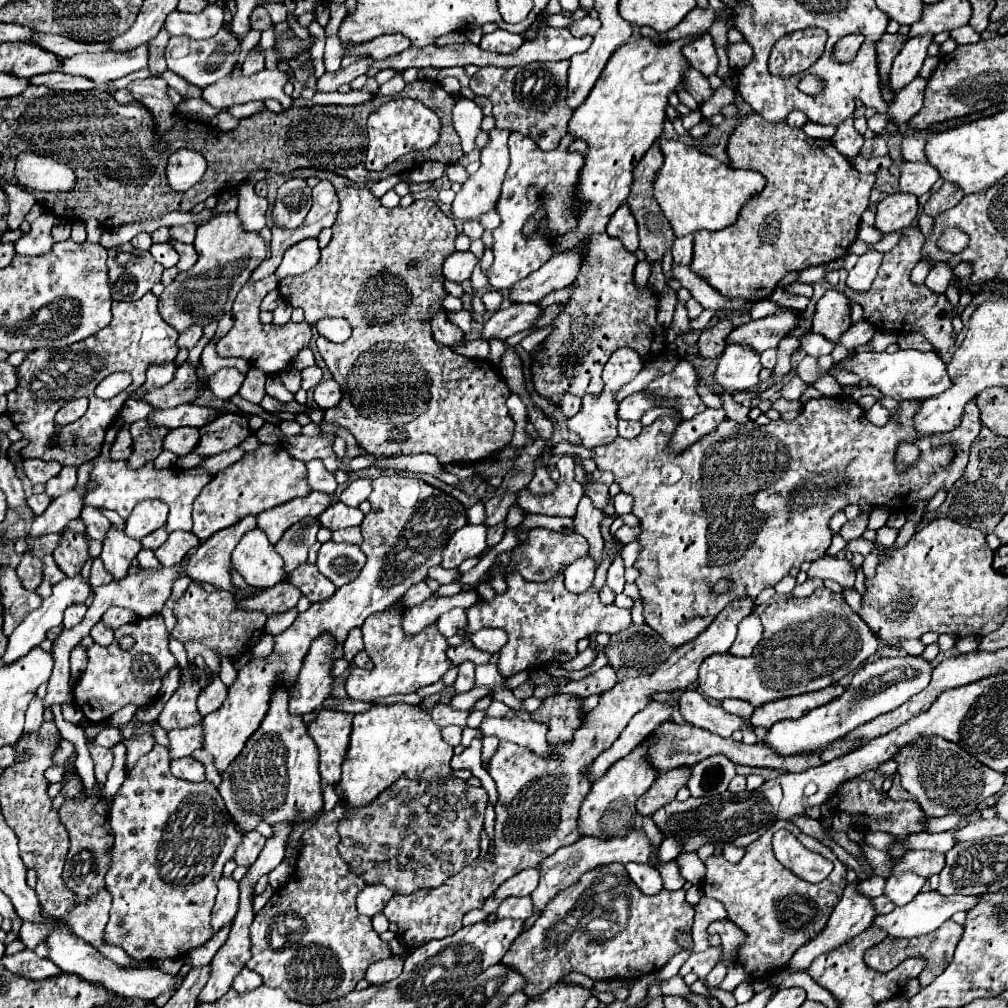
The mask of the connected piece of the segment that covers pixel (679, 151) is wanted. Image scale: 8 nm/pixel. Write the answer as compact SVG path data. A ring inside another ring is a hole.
M661 139L663 165L655 173L653 197L659 203L663 215L673 227L675 237L695 231L719 231L735 223L739 207L743 207L753 195L765 187L765 179L747 169L729 169L717 159L689 147L681 141Z

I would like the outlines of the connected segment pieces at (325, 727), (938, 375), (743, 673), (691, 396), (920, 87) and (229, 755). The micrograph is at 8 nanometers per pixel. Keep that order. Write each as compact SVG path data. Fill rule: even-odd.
M321 709L315 723L307 725L309 737L319 747L319 773L321 783L335 785L340 781L341 765L349 747L353 713L337 713Z
M897 351L897 353L855 353L845 363L835 363L827 373L835 375L835 369L843 369L849 373L859 375L861 379L867 379L869 385L877 387L883 395L893 397L897 401L911 401L911 399L929 399L945 389L949 389L949 375L945 371L945 363L939 359L935 351L921 353L921 351Z
M819 587L809 597L803 599L791 599L791 597L779 597L771 605L767 605L761 613L763 623L763 639L753 649L753 653L745 659L739 659L731 653L711 655L705 659L705 663L699 669L699 689L705 697L723 701L727 697L749 701L755 707L761 707L769 701L777 701L783 697L803 695L809 691L817 691L823 687L829 687L831 683L837 683L847 673L859 669L879 647L877 637L865 627L861 617L851 611L851 607L845 603L841 593L833 593L827 587Z
M683 361L677 363L677 367L651 381L643 393L657 395L665 407L675 409L681 419L691 419L693 415L701 413L705 409L701 397L697 395L697 373L691 363Z
M915 77L909 87L904 87L903 91L896 93L895 99L885 115L873 115L867 119L869 129L885 129L889 123L894 123L897 127L909 123L913 115L923 107L923 91L925 91L927 79Z
M381 475L371 481L371 487L373 491L367 497L371 511L361 523L361 549L367 555L361 575L339 587L331 599L313 603L305 613L299 613L289 629L273 635L273 653L257 657L241 667L235 683L229 687L229 697L223 707L203 719L205 749L213 753L219 771L225 771L225 767L241 753L245 741L259 729L269 711L273 689L279 685L287 689L293 687L313 639L329 633L335 643L345 643L351 629L361 627L369 615L387 611L411 585L423 581L427 569L441 563L441 551L449 541L449 535L467 525L465 507L457 499L433 489L417 477Z

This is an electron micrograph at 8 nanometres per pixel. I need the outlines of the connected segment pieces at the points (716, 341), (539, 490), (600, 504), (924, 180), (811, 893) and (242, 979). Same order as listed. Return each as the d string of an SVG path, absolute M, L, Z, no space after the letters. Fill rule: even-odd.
M719 319L715 325L709 325L709 327L701 333L701 337L699 337L699 341L697 341L699 353L701 353L703 357L707 357L707 359L719 357L719 355L723 353L723 349L727 347L727 337L729 337L729 333L731 333L733 329L735 329L733 323L727 321L727 319Z
M539 467L535 471L535 477L531 479L529 487L527 487L533 495L545 495L545 493L551 493L553 489L557 489L557 483L549 479L547 475L547 467Z
M585 473L585 479L587 479L587 487L585 487L585 495L589 495L589 499L593 501L593 505L597 509L603 509L611 499L609 499L609 487L603 485L603 483L593 483L591 481L591 473Z
M903 161L899 165L901 177L899 177L899 187L903 193L911 193L915 197L931 191L933 183L939 179L937 171L929 163L909 163Z
M777 821L765 835L761 835L757 841L747 845L745 857L739 863L729 863L723 859L723 855L709 855L705 861L705 883L703 883L703 893L707 897L713 897L723 903L727 911L727 919L733 921L743 933L745 941L737 947L735 961L749 971L753 979L763 979L769 975L769 971L781 971L787 969L793 953L809 943L815 935L826 925L827 919L833 911L833 907L839 903L843 895L843 887L847 883L845 879L845 865L833 855L833 851L825 845L821 845L817 839L801 833L793 823L789 821ZM787 829L791 831L801 845L805 845L809 851L815 851L823 855L825 859L833 861L833 871L827 879L821 883L807 883L799 879L795 873L785 869L773 855L771 849L771 837L775 831ZM779 919L799 919L797 925L791 929L785 927L785 931L780 930ZM803 921L810 923L803 928Z
M243 967L243 971L235 977L235 981L233 981L231 987L233 987L237 993L249 993L249 991L257 989L259 985L261 985L261 977L259 977L255 971Z

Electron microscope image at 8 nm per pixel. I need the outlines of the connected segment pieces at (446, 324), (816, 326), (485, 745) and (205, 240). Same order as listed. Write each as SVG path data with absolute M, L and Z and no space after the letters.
M437 311L431 317L431 331L433 331L433 339L441 345L451 347L455 343L463 343L463 331L447 319L445 311Z
M835 289L825 291L825 295L817 301L817 309L813 315L813 333L819 333L825 339L837 343L849 327L851 317L847 297Z
M483 737L481 754L483 767L485 767L485 763L487 763L487 759L490 759L493 753L495 753L497 745L499 745L499 739L497 739L497 737Z
M237 211L219 213L203 223L197 229L195 247L199 261L191 267L191 271L179 273L179 277L159 295L161 317L179 333L195 323L205 327L213 319L219 321L221 315L231 311L237 293L247 283L253 269L265 259L267 251L259 233L247 233L243 229Z

